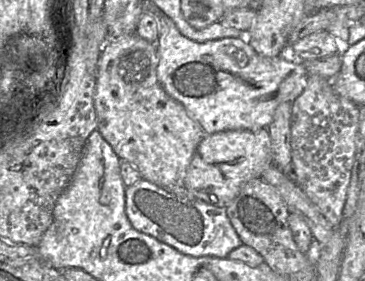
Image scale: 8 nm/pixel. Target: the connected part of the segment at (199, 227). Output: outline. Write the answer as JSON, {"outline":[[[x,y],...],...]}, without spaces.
{"outline":[[[144,178],[126,187],[125,210],[136,230],[188,256],[228,258],[232,250],[243,245],[228,218],[226,208],[208,204],[192,195],[174,194]]]}

